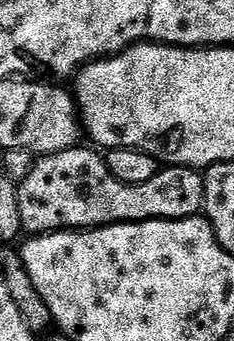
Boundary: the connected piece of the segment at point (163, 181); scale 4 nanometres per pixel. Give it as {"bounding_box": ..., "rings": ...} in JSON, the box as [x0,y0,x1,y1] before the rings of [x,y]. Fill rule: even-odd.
{"bounding_box":[17,146,206,236],"rings":[[[79,146],[60,150],[56,154],[37,157],[28,170],[28,178],[17,181],[23,233],[30,236],[46,236],[49,232],[106,228],[109,224],[136,224],[140,220],[159,222],[186,220],[189,216],[197,216],[203,211],[206,199],[202,181],[203,173],[199,169],[166,166],[158,171],[156,178],[151,178],[148,182],[125,184],[111,174],[105,159],[93,147],[90,148]]]}

